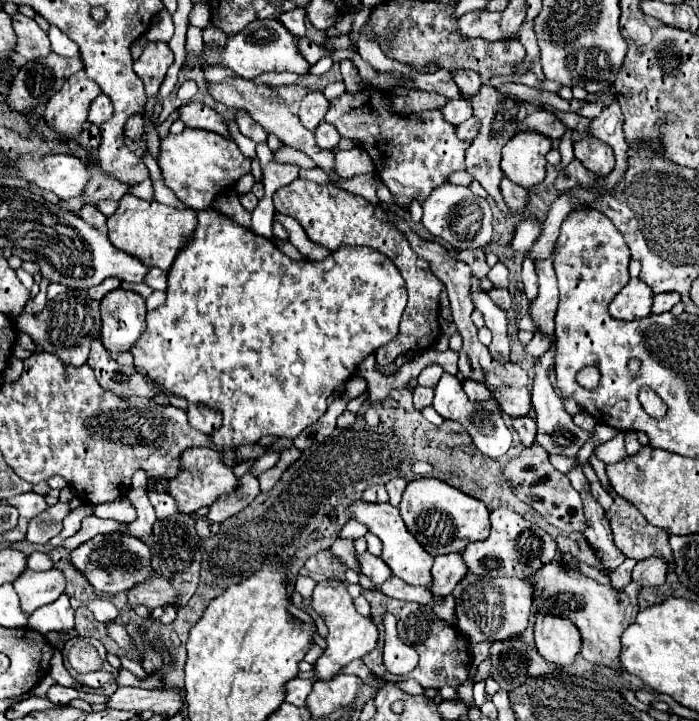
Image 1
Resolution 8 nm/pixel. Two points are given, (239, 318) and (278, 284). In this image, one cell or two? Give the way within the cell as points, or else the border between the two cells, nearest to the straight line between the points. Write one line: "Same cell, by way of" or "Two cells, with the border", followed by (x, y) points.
Same cell, by way of (251, 292)

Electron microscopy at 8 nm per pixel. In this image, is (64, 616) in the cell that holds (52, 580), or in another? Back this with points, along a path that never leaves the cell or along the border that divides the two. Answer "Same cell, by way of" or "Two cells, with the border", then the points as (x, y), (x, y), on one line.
Two cells, with the border (29, 617), (36, 610), (38, 610), (38, 608), (41, 608), (42, 606), (47, 606), (48, 604), (55, 602), (63, 593), (65, 593)

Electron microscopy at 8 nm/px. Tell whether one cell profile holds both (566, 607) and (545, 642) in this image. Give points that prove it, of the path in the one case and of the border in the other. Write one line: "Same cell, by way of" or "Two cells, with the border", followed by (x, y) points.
Two cells, with the border (534, 612), (540, 611), (544, 614), (553, 614), (570, 619), (580, 631), (582, 639), (580, 654)

